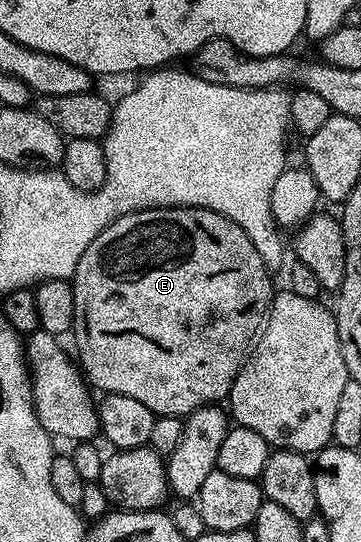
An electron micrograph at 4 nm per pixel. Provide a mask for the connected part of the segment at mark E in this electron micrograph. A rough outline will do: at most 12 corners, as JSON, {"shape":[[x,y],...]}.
{"shape":[[152,207],[70,280],[78,366],[157,417],[230,396],[272,276],[229,217]]}

